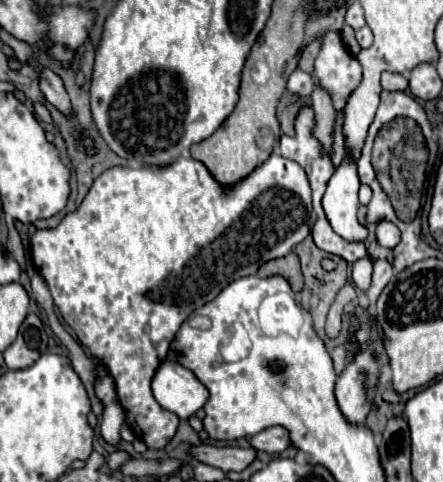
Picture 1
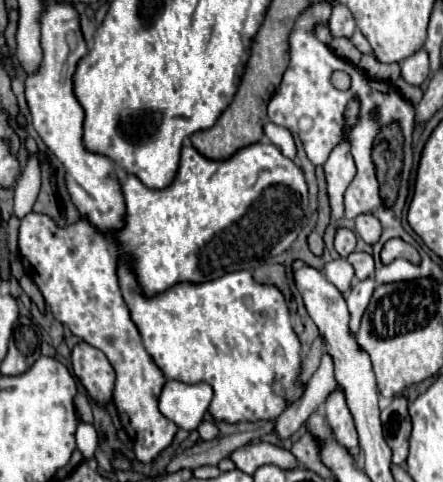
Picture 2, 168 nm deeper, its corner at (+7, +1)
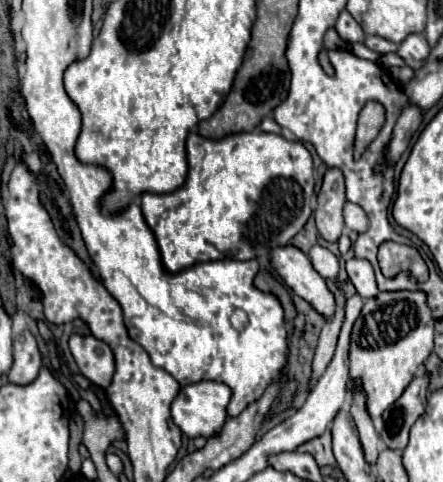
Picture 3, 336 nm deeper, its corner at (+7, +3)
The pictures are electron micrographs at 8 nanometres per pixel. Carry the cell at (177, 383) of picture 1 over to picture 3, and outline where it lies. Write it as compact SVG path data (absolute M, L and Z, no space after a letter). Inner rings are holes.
M197 382L197 384L189 384L189 386L181 388L179 396L171 404L173 422L189 438L197 438L197 436L211 438L211 436L217 436L221 432L221 426L227 420L229 398L231 398L231 390L229 390L229 386L225 386L221 382Z

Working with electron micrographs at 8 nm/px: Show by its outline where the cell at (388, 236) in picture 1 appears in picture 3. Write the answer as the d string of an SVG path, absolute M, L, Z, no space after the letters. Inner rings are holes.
M345 202L345 206L343 206L343 218L345 218L345 226L349 230L357 232L357 234L361 234L361 232L365 232L369 228L369 220L367 220L363 208L357 206L357 204L353 204L353 202Z

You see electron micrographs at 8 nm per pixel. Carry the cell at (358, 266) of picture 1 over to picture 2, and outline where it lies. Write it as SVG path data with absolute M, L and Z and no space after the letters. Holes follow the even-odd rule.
M339 258L339 260L331 260L329 264L325 264L325 278L339 290L339 292L347 292L355 280L355 272L353 266Z

